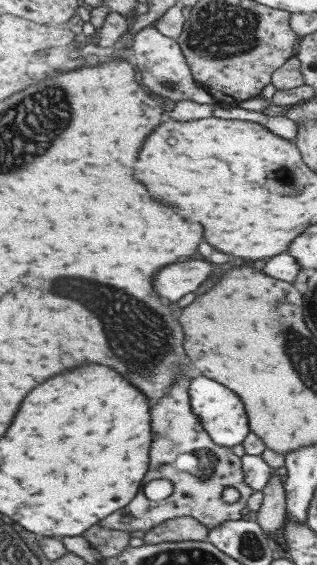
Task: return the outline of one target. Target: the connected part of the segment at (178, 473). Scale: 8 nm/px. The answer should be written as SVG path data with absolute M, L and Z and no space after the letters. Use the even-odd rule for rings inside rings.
M184 381L176 383L168 397L154 401L152 405L152 429L156 429L156 441L152 445L152 473L148 473L144 486L156 479L168 479L174 482L174 493L168 499L152 501L144 489L140 489L136 501L132 501L132 505L126 509L120 509L120 513L106 517L102 521L102 527L130 533L147 533L166 520L192 516L212 530L228 521L243 519L242 511L248 507L248 499L254 493L244 475L243 460L234 454L231 447L218 445L204 429L203 423L192 409L190 389L191 385L184 385ZM226 487L234 487L240 492L238 501L232 504L222 501L222 491ZM124 515L131 516L131 521L122 521Z

